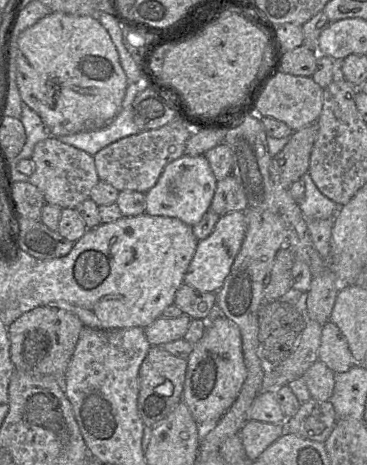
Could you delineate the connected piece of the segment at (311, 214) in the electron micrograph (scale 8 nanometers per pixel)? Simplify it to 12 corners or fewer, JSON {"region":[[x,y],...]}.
{"region":[[309,172],[297,203],[306,221],[326,219],[340,206],[319,191]]}

